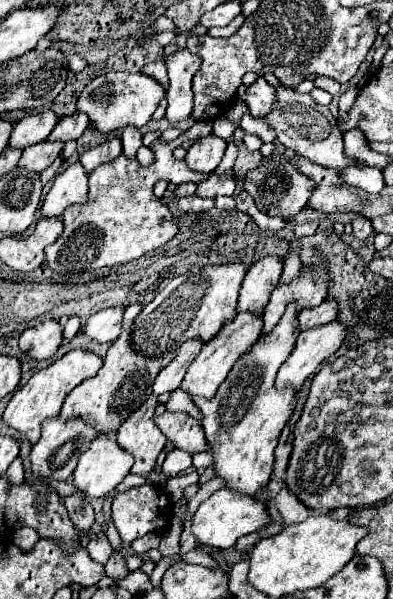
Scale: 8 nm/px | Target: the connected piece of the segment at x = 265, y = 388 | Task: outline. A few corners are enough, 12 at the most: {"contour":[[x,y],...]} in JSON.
{"contour":[[297,305],[193,399],[227,487],[257,495],[293,413]]}

